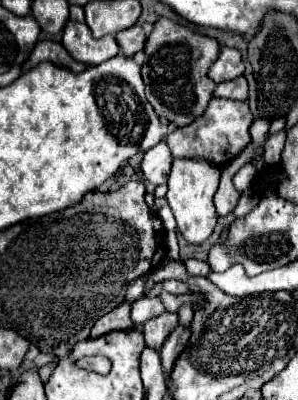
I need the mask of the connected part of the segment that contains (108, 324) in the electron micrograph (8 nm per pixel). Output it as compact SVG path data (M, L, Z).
M124 303L120 307L116 307L112 313L104 315L96 327L92 329L90 337L100 337L108 331L114 331L114 329L132 329L132 319L130 319L130 305Z

